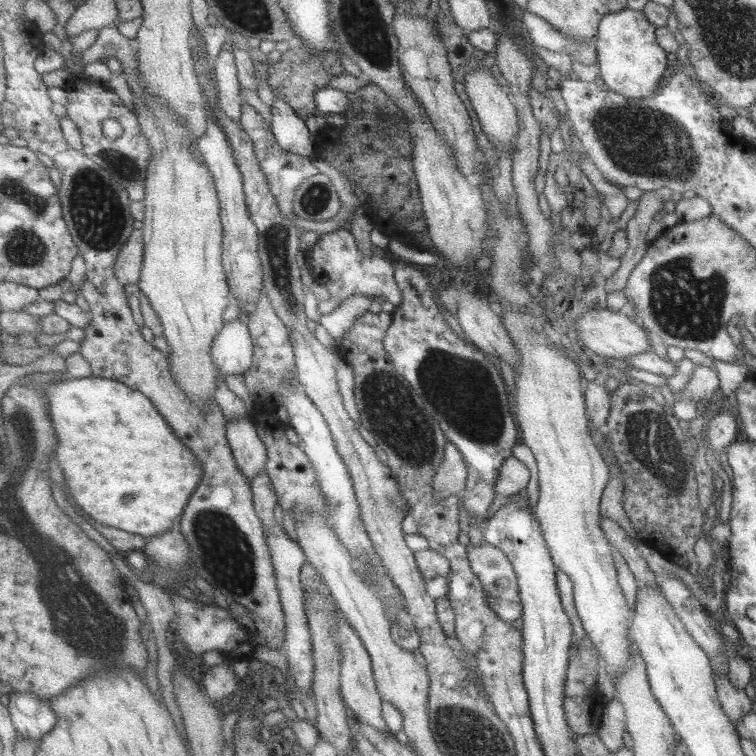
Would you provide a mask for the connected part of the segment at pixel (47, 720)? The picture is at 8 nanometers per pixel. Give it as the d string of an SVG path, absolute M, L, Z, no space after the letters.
M11 692L8 709L18 733L41 740L57 725L57 715L50 701L32 692Z

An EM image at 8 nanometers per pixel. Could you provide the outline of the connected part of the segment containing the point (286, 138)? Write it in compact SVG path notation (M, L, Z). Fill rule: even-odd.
M275 96L271 113L272 129L280 147L299 156L312 157L316 135L309 132L305 120L284 98Z

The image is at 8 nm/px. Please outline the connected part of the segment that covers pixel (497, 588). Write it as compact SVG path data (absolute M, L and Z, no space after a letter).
M481 541L476 546L467 544L467 557L470 567L487 593L488 607L499 616L501 620L512 621L522 615L522 604L520 601L519 584L516 579L515 570L512 568L511 560L504 555L504 552L493 545L487 545Z

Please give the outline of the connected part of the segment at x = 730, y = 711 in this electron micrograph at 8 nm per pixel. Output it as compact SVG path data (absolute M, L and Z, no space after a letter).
M715 676L716 695L721 705L721 710L729 717L729 721L735 722L741 720L741 715L750 711L751 701L743 692L743 688L736 688L725 676Z

